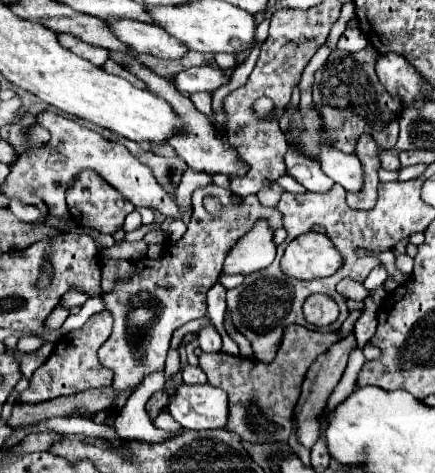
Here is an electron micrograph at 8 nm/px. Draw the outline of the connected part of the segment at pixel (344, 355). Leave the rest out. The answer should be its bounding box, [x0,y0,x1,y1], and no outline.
[294,337,358,447]

